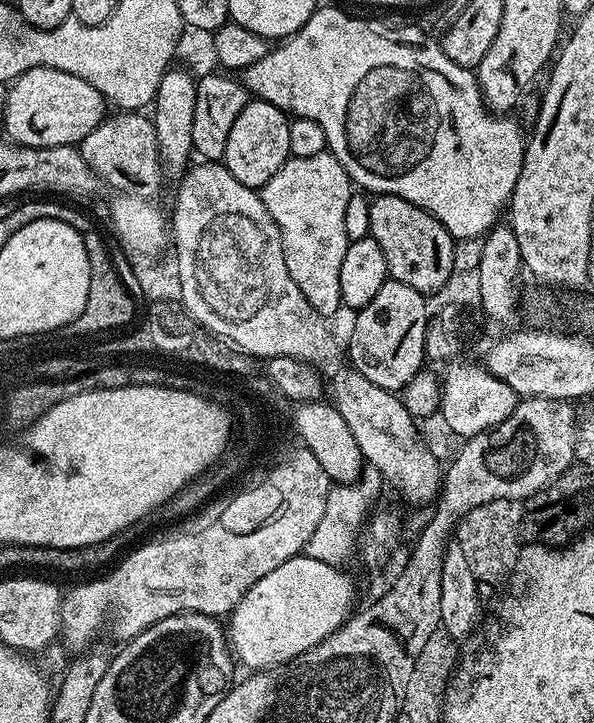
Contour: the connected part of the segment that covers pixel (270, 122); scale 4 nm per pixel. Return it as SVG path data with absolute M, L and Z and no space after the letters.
M249 99L248 105L238 114L234 127L230 129L230 138L226 142L226 154L222 161L225 168L242 182L242 186L264 189L282 170L284 163L290 159L290 116L278 106L265 100Z

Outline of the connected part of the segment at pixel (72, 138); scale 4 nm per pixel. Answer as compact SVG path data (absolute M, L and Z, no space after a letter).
M31 68L8 88L3 135L23 148L49 148L50 146L76 146L106 119L104 95L90 82L57 68Z

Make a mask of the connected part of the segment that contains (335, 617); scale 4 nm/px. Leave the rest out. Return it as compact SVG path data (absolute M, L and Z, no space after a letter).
M305 554L282 562L282 566L278 566L278 570L270 570L266 578L258 578L258 582L250 586L248 593L227 617L226 635L235 659L252 668L248 670L274 668L293 660L336 632L336 624L340 624L340 620L344 620L344 612L348 612L348 600L352 600L352 587L340 566L327 564Z

